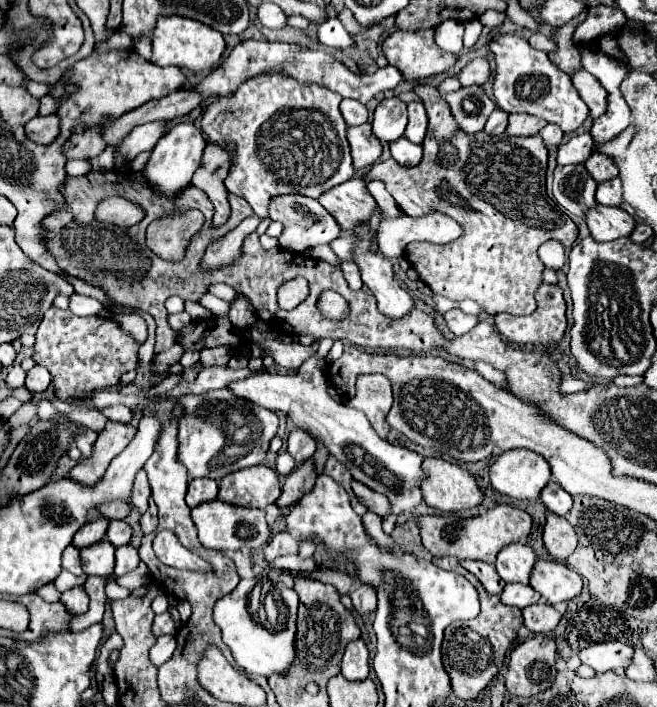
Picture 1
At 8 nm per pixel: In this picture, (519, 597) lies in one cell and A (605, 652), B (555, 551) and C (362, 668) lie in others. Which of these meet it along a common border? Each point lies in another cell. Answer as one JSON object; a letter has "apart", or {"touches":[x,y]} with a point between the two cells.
{"A":"apart","B":"apart","C":"apart"}

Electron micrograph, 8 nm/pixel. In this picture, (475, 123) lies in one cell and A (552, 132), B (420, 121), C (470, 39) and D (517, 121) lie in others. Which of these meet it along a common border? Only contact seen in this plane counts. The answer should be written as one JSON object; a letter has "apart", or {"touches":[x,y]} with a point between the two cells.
{"A":"apart","B":"apart","C":"apart","D":"apart"}

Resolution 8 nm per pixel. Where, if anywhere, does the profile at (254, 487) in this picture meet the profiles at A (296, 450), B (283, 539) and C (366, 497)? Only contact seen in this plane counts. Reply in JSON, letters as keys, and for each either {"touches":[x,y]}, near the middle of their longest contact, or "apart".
{"A":"apart","B":"apart","C":"apart"}

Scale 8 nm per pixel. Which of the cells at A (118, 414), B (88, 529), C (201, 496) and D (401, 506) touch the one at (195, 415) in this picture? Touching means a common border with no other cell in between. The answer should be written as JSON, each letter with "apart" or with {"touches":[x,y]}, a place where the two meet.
{"A":"apart","B":"apart","C":{"touches":[206,477]},"D":{"touches":[248,401]}}

